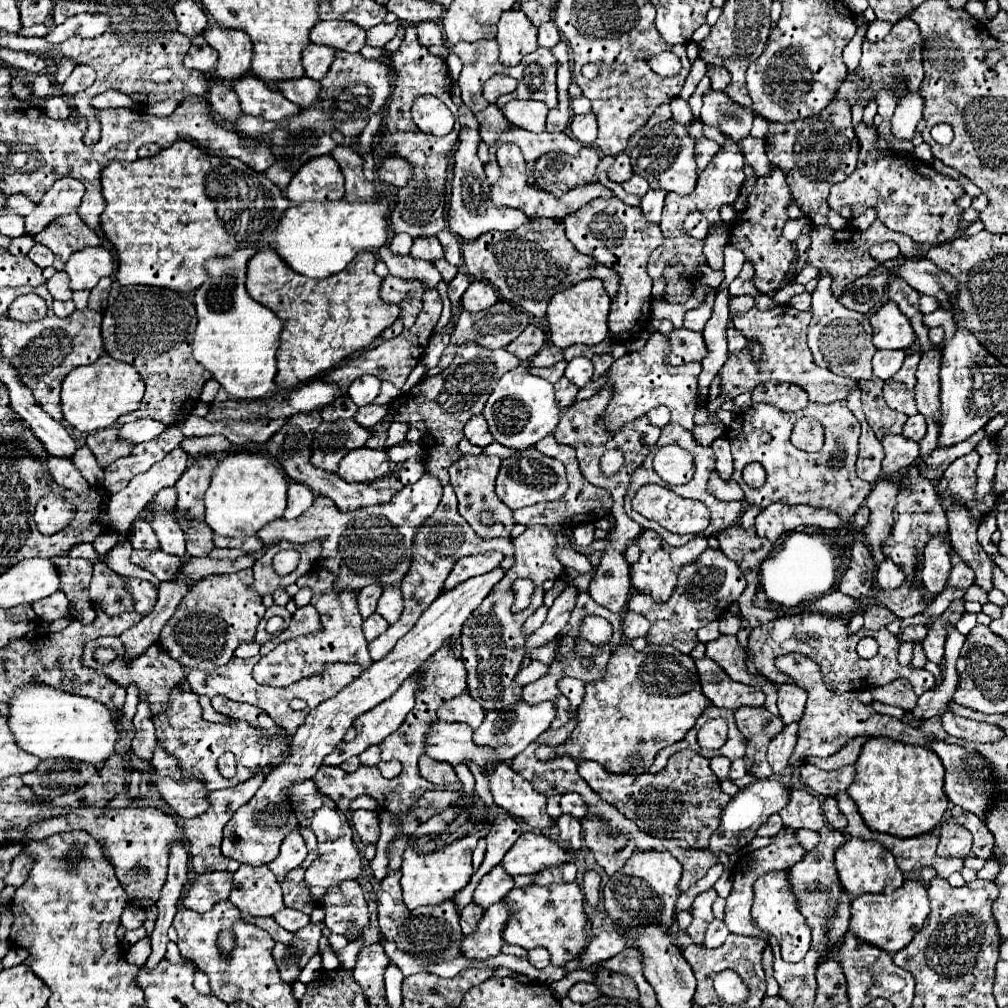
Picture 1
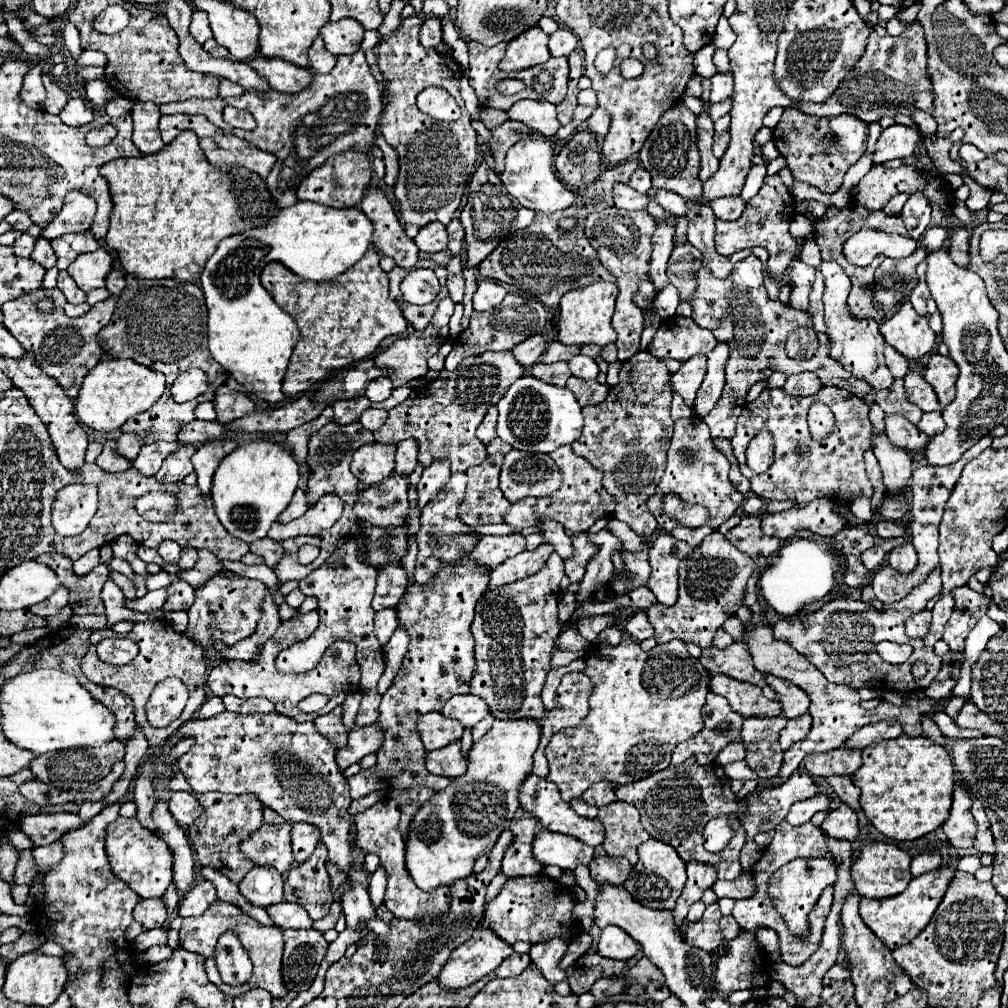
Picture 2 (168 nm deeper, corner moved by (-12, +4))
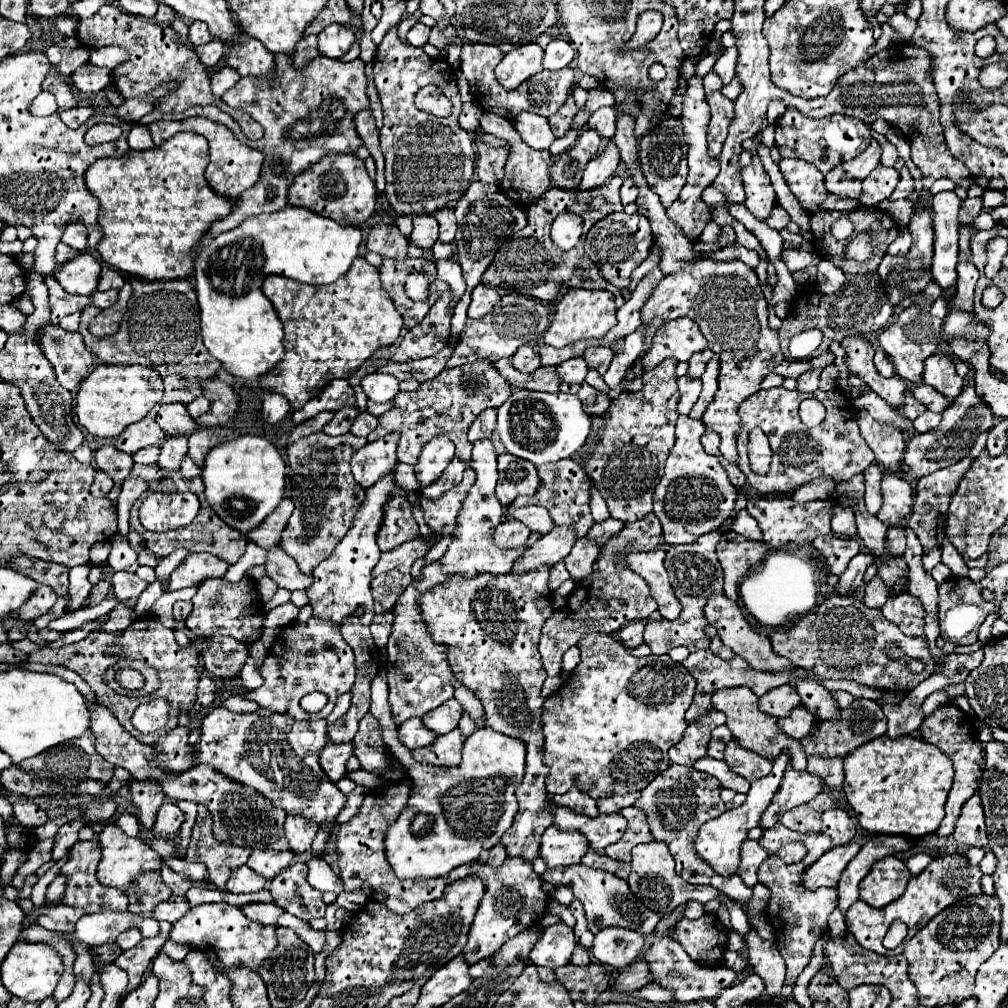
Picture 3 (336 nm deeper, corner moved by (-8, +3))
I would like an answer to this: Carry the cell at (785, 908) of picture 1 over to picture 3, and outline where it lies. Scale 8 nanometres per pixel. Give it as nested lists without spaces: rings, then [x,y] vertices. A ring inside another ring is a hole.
[[[855,842],[831,848],[829,852],[825,852],[817,862],[813,862],[803,872],[801,886],[805,890],[817,890],[821,886],[837,886],[837,882],[841,878],[841,872],[849,864],[849,860],[855,858],[855,854],[859,852],[859,848],[861,846],[855,844]]]

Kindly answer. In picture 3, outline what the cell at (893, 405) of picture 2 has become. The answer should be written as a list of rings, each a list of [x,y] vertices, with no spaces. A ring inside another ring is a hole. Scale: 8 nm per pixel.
[[[907,390],[905,402],[903,402],[903,406],[899,406],[899,410],[901,410],[909,420],[915,420],[917,416],[921,416],[921,414],[925,412],[925,406],[923,406],[921,402],[917,402],[917,400],[911,396],[911,392]]]

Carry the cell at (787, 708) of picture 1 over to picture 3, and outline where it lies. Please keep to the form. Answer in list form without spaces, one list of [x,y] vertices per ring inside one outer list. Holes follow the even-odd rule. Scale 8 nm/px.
[[[779,686],[759,698],[759,710],[775,718],[785,718],[795,706],[801,706],[801,700],[793,686]]]

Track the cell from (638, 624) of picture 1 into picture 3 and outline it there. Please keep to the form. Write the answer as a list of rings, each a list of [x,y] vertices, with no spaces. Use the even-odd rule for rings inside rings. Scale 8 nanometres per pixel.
[[[627,622],[627,626],[623,626],[619,630],[619,640],[629,646],[629,648],[637,648],[639,644],[643,644],[643,628],[645,628],[645,622]]]

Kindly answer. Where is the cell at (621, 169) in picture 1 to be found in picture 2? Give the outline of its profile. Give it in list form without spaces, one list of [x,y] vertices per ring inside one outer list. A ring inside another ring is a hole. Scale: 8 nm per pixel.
[[[627,161],[625,165],[615,165],[613,169],[605,171],[599,181],[591,183],[587,189],[578,190],[579,195],[585,196],[585,205],[583,206],[572,205],[565,210],[557,211],[557,213],[535,213],[533,223],[527,229],[523,229],[521,235],[513,235],[511,239],[501,241],[497,245],[497,249],[487,257],[487,261],[483,261],[483,265],[479,265],[479,273],[487,279],[513,285],[515,289],[519,289],[523,293],[531,293],[531,297],[537,297],[547,307],[557,307],[559,299],[567,291],[587,287],[599,279],[615,283],[615,277],[601,265],[595,249],[589,245],[589,241],[583,233],[585,217],[592,212],[614,206],[613,185],[629,183],[629,177],[637,169],[637,165],[639,165],[637,161]],[[600,192],[605,192],[605,199],[597,202],[595,196]],[[565,215],[573,215],[579,221],[577,229],[571,233],[557,231],[559,219],[563,219]]]

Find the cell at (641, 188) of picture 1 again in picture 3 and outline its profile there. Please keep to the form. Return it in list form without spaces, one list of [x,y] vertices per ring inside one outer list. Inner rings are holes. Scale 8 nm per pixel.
[[[625,178],[623,186],[621,186],[621,202],[623,204],[629,204],[629,202],[635,202],[637,200],[637,194],[639,194],[639,188],[635,186],[633,178]]]

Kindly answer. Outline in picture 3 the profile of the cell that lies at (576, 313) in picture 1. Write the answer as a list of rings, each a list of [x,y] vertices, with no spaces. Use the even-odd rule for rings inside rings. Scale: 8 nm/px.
[[[571,288],[561,302],[557,304],[555,318],[551,326],[545,332],[545,344],[553,348],[563,348],[567,344],[573,344],[577,340],[589,340],[589,338],[603,338],[613,326],[617,324],[615,318],[615,298],[607,290],[583,290],[583,288]]]

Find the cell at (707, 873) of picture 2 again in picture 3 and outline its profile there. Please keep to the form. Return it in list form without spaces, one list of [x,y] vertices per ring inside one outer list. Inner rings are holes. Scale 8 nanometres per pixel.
[[[685,904],[677,906],[671,914],[665,914],[659,922],[659,926],[655,928],[653,934],[653,942],[651,948],[645,952],[645,960],[649,964],[649,972],[653,976],[653,982],[663,986],[665,990],[669,990],[677,1002],[687,1004],[687,1002],[695,1002],[695,1000],[713,1000],[717,998],[717,994],[721,992],[721,988],[731,986],[737,980],[737,974],[729,968],[717,966],[717,968],[703,968],[697,962],[693,962],[687,952],[683,950],[683,946],[679,946],[679,942],[675,942],[675,938],[671,938],[671,930],[673,926],[683,918],[685,912]]]

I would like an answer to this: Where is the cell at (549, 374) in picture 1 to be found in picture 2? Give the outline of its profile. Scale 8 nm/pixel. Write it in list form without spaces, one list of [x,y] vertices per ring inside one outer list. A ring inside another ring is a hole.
[[[563,361],[563,363],[551,363],[551,365],[545,365],[545,363],[537,363],[535,367],[527,369],[525,371],[527,375],[535,377],[535,379],[541,379],[545,383],[551,383],[551,385],[557,385],[557,387],[563,387],[567,383],[567,379],[571,377],[571,371],[569,371],[569,365]]]

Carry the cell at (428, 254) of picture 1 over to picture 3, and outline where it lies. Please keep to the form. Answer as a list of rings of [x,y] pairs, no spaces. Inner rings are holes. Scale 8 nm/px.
[[[421,214],[413,218],[413,232],[411,232],[411,242],[423,250],[431,250],[433,244],[437,242],[439,234],[439,224],[435,222],[433,216]]]

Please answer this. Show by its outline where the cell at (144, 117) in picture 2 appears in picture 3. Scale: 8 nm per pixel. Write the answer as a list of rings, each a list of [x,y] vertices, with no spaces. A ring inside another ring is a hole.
[[[135,124],[127,136],[127,142],[129,142],[129,148],[131,150],[149,150],[153,148],[153,140],[151,140],[151,132],[149,132],[149,126],[145,124]]]

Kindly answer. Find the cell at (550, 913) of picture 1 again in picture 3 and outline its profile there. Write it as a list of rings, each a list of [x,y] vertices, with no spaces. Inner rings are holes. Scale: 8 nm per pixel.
[[[507,858],[501,868],[493,870],[487,864],[471,864],[471,872],[479,874],[485,882],[485,896],[481,900],[481,906],[475,914],[475,920],[471,924],[469,942],[465,944],[465,960],[469,964],[479,962],[481,958],[493,954],[499,950],[505,942],[521,934],[523,930],[531,928],[533,922],[537,924],[545,914],[549,906],[549,894],[541,888],[543,880],[537,876],[533,866],[529,862],[523,862],[521,858]]]

